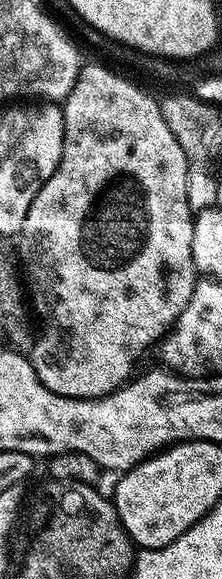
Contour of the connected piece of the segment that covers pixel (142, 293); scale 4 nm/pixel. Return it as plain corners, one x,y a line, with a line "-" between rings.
85,63
80,69
70,94
63,100
64,145
60,161
54,174
50,174
50,178
42,186
42,190
38,190
34,202
30,202
30,210
26,210
26,222
22,222
18,233
18,241
20,240
18,260
22,265
26,292
30,297
30,304
35,315
37,312
44,319
40,336
38,332
30,348
32,365
38,374
40,384
46,386
46,390
75,400
97,400
99,396
109,396
121,387
137,371
136,363
139,362
140,355
152,343
155,345
175,325
182,310
186,310
198,283
192,249
194,214
187,202
187,182
190,171
188,156
182,150
182,146
178,146
178,138
174,138
162,114
157,97
147,96
136,85
138,83
133,82
127,75
120,75
119,72
113,71
107,63
104,64

